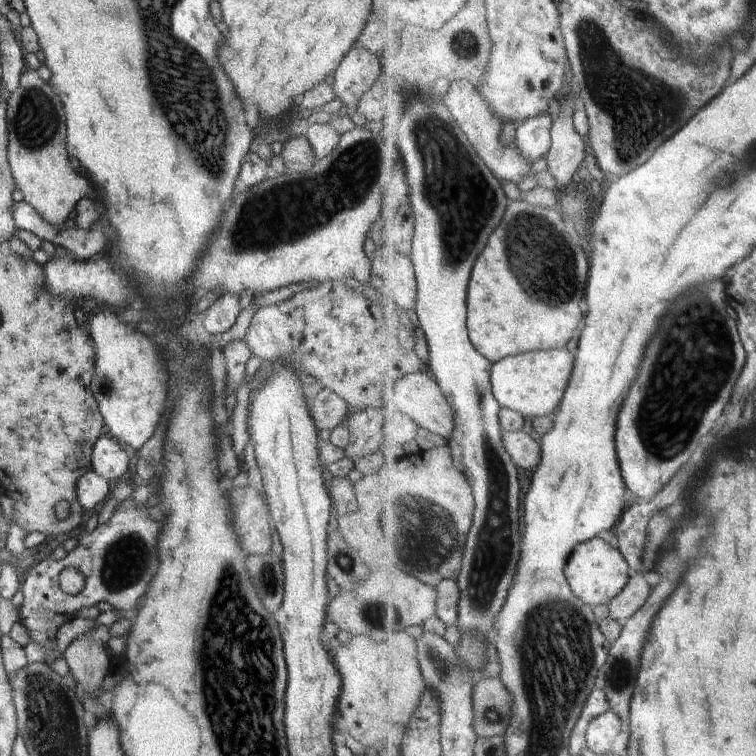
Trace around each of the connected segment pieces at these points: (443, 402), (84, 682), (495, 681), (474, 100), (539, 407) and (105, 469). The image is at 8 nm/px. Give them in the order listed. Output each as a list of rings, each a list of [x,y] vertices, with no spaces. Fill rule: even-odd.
[[[428,368],[398,379],[396,390],[394,383],[388,383],[381,399],[382,406],[388,409],[396,408],[399,412],[410,415],[421,427],[431,430],[448,440],[451,439],[454,430],[456,430],[457,414],[454,407],[442,390],[441,384]]]
[[[98,625],[70,642],[62,654],[71,675],[78,682],[82,693],[95,697],[100,695],[100,685],[108,675],[110,653],[102,639],[108,637],[108,628]]]
[[[500,676],[478,681],[473,701],[477,735],[480,738],[504,737],[513,719],[514,702]]]
[[[458,80],[450,86],[444,101],[461,129],[469,137],[474,148],[477,149],[485,163],[501,181],[519,183],[522,182],[524,176],[532,174],[530,171],[532,165],[529,164],[516,144],[510,144],[509,148],[504,148],[500,136],[502,136],[505,122],[493,111],[485,94],[478,86],[473,82],[468,82],[468,80]]]
[[[570,350],[532,351],[523,355],[509,356],[493,366],[493,391],[503,407],[520,411],[530,421],[534,417],[552,416],[558,412],[566,391],[569,390],[570,379],[576,368],[576,354]]]
[[[109,435],[98,437],[91,452],[91,461],[91,469],[108,482],[120,478],[130,468],[126,452]]]

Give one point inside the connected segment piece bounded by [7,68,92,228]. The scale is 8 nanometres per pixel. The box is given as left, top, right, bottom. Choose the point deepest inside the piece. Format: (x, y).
(36, 149)

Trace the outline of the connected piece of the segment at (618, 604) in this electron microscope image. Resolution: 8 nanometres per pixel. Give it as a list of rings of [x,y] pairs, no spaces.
[[[642,571],[633,572],[629,586],[609,604],[610,618],[620,621],[623,627],[649,602],[649,598],[652,596],[654,589],[648,584],[643,573]]]

